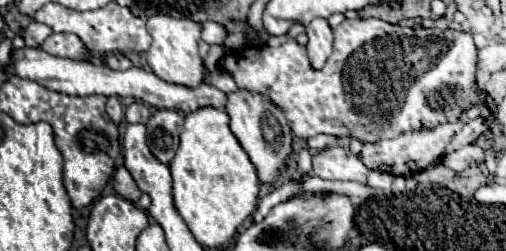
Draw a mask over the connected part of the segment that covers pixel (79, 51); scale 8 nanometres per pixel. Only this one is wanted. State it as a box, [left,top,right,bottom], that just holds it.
[41,34,87,60]

